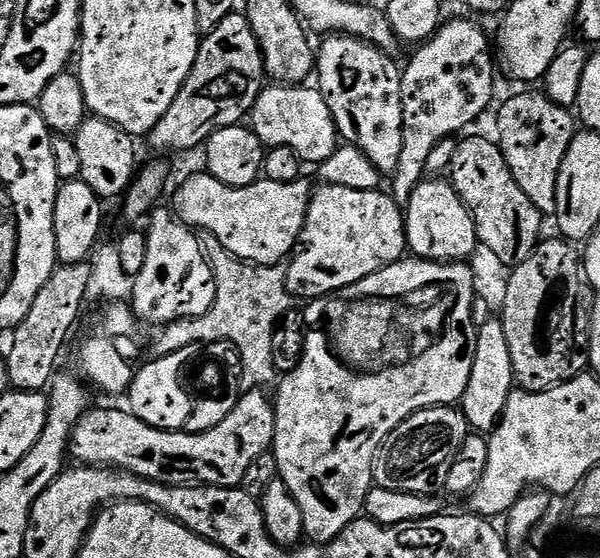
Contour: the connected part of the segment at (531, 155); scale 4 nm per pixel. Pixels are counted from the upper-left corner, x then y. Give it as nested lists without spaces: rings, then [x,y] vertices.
[[[538,93],[519,94],[516,98],[509,99],[503,107],[498,107],[501,126],[501,142],[498,147],[521,192],[533,200],[535,207],[544,216],[551,216],[555,213],[561,160],[565,160],[565,152],[569,152],[569,144],[575,138],[577,122],[568,107],[557,105],[546,93]]]

